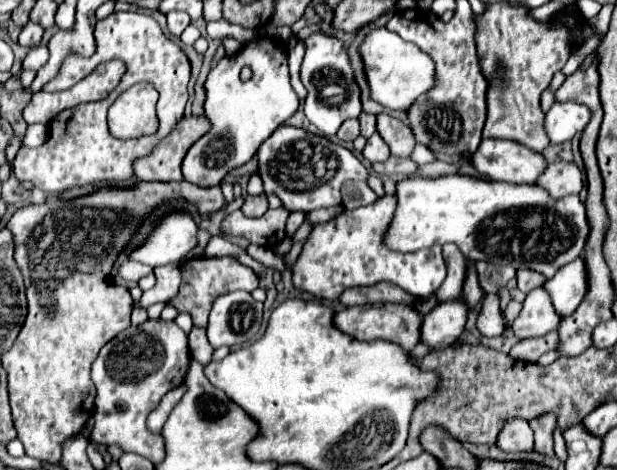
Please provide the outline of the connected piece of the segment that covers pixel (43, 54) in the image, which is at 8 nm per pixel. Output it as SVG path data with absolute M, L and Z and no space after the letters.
M39 45L30 50L29 55L25 57L22 63L23 70L38 71L39 67L43 67L49 59L49 51L47 46Z

